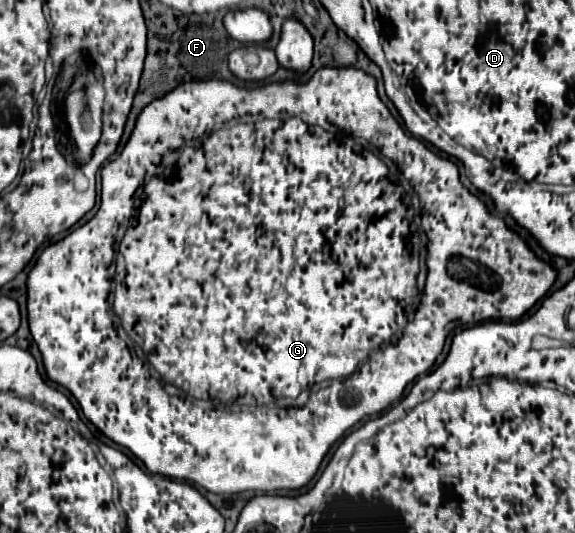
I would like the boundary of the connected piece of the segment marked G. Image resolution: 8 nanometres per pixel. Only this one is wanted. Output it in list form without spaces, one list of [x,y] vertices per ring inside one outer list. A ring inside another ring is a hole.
[[[322,66],[310,76],[306,82],[294,82],[292,78],[288,80],[278,80],[278,82],[268,82],[268,84],[258,84],[258,86],[236,86],[230,80],[202,80],[202,82],[182,82],[162,98],[152,100],[148,106],[142,108],[136,128],[126,142],[122,154],[116,159],[108,161],[102,167],[102,187],[101,202],[98,212],[94,214],[92,220],[70,232],[64,240],[58,240],[42,250],[38,256],[36,264],[28,272],[26,280],[26,308],[28,308],[28,326],[34,342],[38,344],[38,350],[42,354],[44,370],[48,380],[64,386],[80,404],[84,416],[112,442],[128,448],[136,458],[144,462],[144,466],[152,474],[162,474],[168,478],[182,478],[186,482],[192,482],[196,486],[202,486],[208,492],[214,494],[236,494],[236,492],[246,492],[246,490],[260,490],[260,492],[274,492],[274,490],[300,490],[304,488],[316,474],[322,458],[326,456],[328,448],[344,436],[352,426],[356,426],[362,418],[378,414],[386,410],[394,400],[398,400],[404,392],[404,388],[424,374],[428,370],[436,356],[442,352],[446,336],[450,332],[450,326],[456,322],[476,326],[480,322],[514,320],[524,316],[540,298],[546,296],[546,292],[552,288],[552,284],[558,278],[558,270],[538,258],[530,246],[514,232],[508,228],[504,218],[492,216],[488,212],[488,206],[474,196],[468,188],[462,186],[460,176],[458,176],[458,166],[442,158],[434,152],[430,152],[420,140],[406,136],[406,132],[400,128],[400,124],[394,120],[386,104],[378,98],[376,92],[376,80],[374,76],[366,74],[364,70],[352,68],[352,66]],[[300,114],[322,114],[326,116],[332,124],[336,126],[330,128],[320,128],[320,126],[310,126],[306,124]],[[254,116],[290,116],[290,118],[254,118]],[[366,140],[374,142],[380,146],[380,152],[388,158],[392,158],[402,174],[410,178],[414,190],[420,196],[422,202],[422,226],[426,228],[428,234],[428,252],[426,252],[426,265],[422,261],[422,245],[419,251],[420,266],[418,273],[418,236],[410,226],[406,226],[408,218],[398,218],[398,214],[390,214],[386,210],[386,198],[390,198],[390,188],[396,188],[396,182],[392,182],[392,174],[388,172],[386,162],[382,160],[380,152],[370,152],[368,148],[362,150],[362,146],[374,146]],[[180,148],[180,158],[176,162],[176,170],[170,176],[154,174],[156,168],[154,164],[160,162],[162,154],[166,150],[176,150]],[[254,178],[276,178],[280,182],[278,190],[254,190],[254,186],[266,186],[266,182],[254,182]],[[132,214],[132,222],[124,224],[124,236],[118,246],[118,258],[114,262],[116,272],[114,272],[114,304],[112,312],[120,318],[122,324],[130,324],[132,320],[132,280],[134,280],[134,292],[138,292],[138,306],[142,308],[140,312],[134,310],[134,330],[128,330],[128,336],[132,338],[134,344],[138,344],[144,354],[146,362],[164,378],[164,382],[176,386],[180,390],[178,396],[166,394],[166,390],[160,386],[158,380],[154,380],[148,372],[148,366],[144,360],[138,360],[138,356],[126,348],[126,344],[118,338],[116,328],[110,320],[110,308],[108,308],[108,294],[110,294],[110,274],[108,266],[114,258],[114,236],[116,236],[116,226],[124,220],[128,220]],[[416,294],[419,301],[424,298],[416,310],[414,322],[408,324],[408,316],[414,310],[416,304]],[[328,382],[320,392],[310,392],[310,398],[306,406],[298,408],[294,402],[300,396],[300,392],[312,388],[314,384]]]

